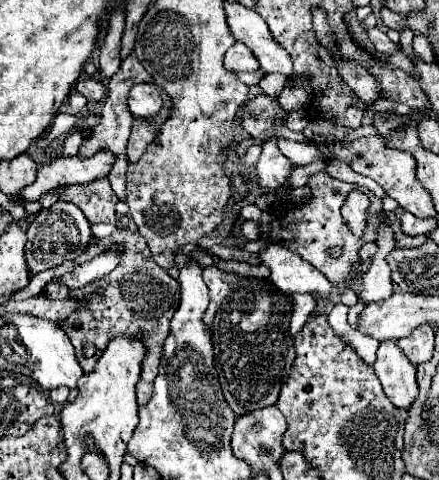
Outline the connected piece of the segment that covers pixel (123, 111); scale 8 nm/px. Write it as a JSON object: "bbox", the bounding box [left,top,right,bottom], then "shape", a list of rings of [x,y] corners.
{"bbox":[80,54,152,201],"shape":[[[134,54],[126,56],[122,60],[122,66],[120,70],[110,78],[110,84],[108,84],[108,100],[104,102],[102,106],[102,120],[100,124],[92,130],[92,136],[88,140],[84,140],[84,144],[80,146],[80,156],[94,156],[94,152],[98,152],[100,148],[108,148],[112,154],[114,154],[114,165],[108,174],[108,179],[111,184],[112,190],[120,201],[125,201],[126,194],[126,166],[128,166],[128,156],[126,156],[126,144],[128,144],[128,138],[130,138],[130,128],[132,128],[132,114],[130,114],[128,108],[128,92],[134,84],[138,82],[152,82],[152,76],[142,68],[142,64],[138,62],[138,58]]]}

